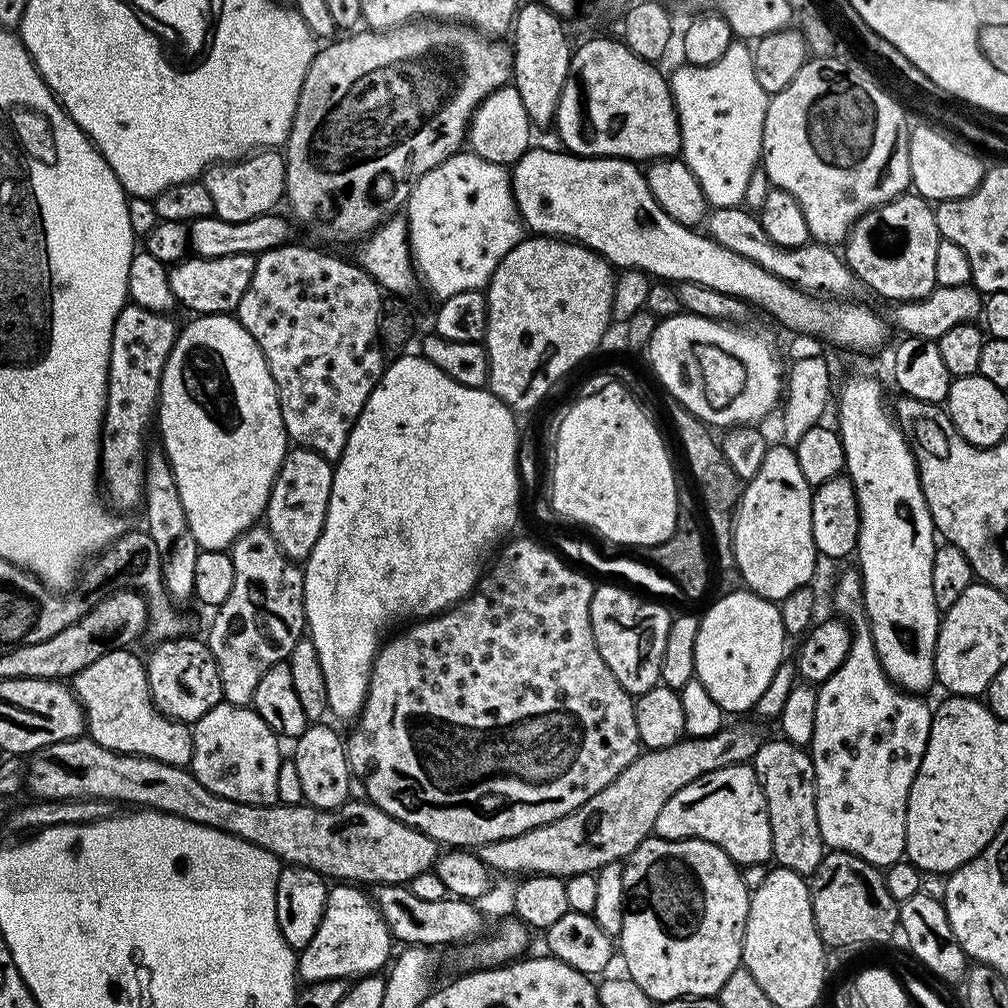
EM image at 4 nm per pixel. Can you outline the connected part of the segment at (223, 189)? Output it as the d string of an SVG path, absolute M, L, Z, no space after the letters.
M257 150L241 159L213 164L202 177L210 198L214 198L216 216L226 222L246 222L250 218L267 217L276 203L285 199L286 166L284 152Z

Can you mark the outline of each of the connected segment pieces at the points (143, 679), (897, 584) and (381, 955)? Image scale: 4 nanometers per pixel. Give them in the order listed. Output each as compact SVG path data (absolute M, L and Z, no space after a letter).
M121 646L102 654L74 677L74 691L84 707L86 732L91 740L115 752L149 756L179 768L192 763L192 728L171 720L156 709L148 685L145 661Z
M922 483L914 484L856 484L856 497L860 507L860 533L856 539L855 559L860 559L858 571L864 582L864 614L868 618L868 631L872 634L872 641L876 647L876 656L880 660L880 665L884 668L884 673L893 684L899 686L909 694L924 694L928 687L933 687L936 679L934 670L934 654L936 653L936 639L940 629L940 617L942 610L934 602L934 578L932 577L932 567L934 566L934 554L938 547L937 537L934 535L932 527L932 515L928 509L926 498L922 494Z
M340 882L335 886L328 889L326 910L322 922L318 922L318 930L314 930L314 938L310 938L308 945L298 952L298 976L308 984L379 973L393 955L394 937L376 907L375 899L352 882Z

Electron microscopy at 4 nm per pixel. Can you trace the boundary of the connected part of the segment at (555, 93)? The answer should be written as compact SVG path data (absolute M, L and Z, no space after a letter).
M543 2L521 3L517 7L514 23L510 29L512 49L512 80L526 106L526 114L533 125L551 125L556 118L558 98L572 70L573 45L568 45L564 33L565 21L551 12Z

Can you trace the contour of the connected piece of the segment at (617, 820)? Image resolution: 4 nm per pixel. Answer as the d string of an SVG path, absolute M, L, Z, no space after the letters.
M736 724L733 728L725 726L718 734L706 738L685 738L674 746L641 751L610 786L594 794L594 798L578 806L578 810L526 834L483 844L478 850L480 860L493 873L520 872L561 878L584 872L595 874L610 862L623 861L653 835L662 806L666 806L682 786L714 770L751 761L761 743L762 736L750 725Z

